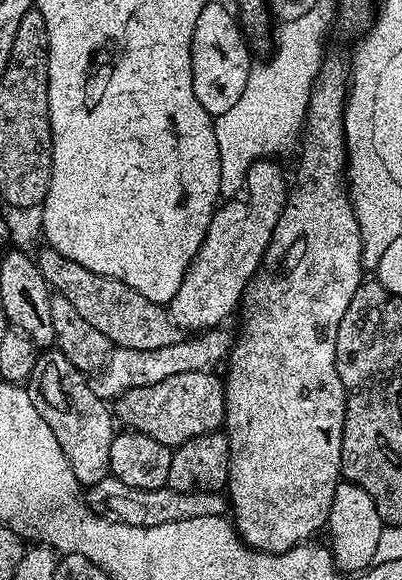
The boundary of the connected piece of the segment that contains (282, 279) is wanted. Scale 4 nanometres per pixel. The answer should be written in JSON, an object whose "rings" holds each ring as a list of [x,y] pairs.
{"rings":[[[325,60],[320,66],[320,73],[312,88],[308,100],[308,113],[304,116],[302,144],[299,146],[300,166],[296,169],[296,181],[289,188],[288,198],[284,204],[282,215],[274,227],[274,235],[270,239],[268,249],[264,252],[264,264],[258,277],[256,302],[252,305],[252,317],[256,325],[248,325],[235,338],[232,351],[226,358],[228,377],[224,383],[224,424],[222,432],[228,439],[230,447],[230,467],[228,468],[228,483],[226,496],[230,502],[230,517],[236,531],[245,545],[258,549],[261,553],[285,553],[295,545],[311,542],[316,532],[323,530],[328,523],[330,503],[334,503],[334,491],[341,483],[340,460],[342,459],[342,431],[346,415],[346,399],[342,379],[338,379],[336,370],[336,340],[338,339],[338,323],[342,323],[342,315],[346,315],[346,307],[350,307],[350,299],[354,299],[354,291],[362,283],[366,270],[364,267],[364,252],[362,251],[358,219],[352,210],[352,201],[348,198],[348,183],[346,166],[348,163],[348,143],[344,140],[344,106],[348,103],[348,87],[350,84],[350,69],[340,61]]]}

